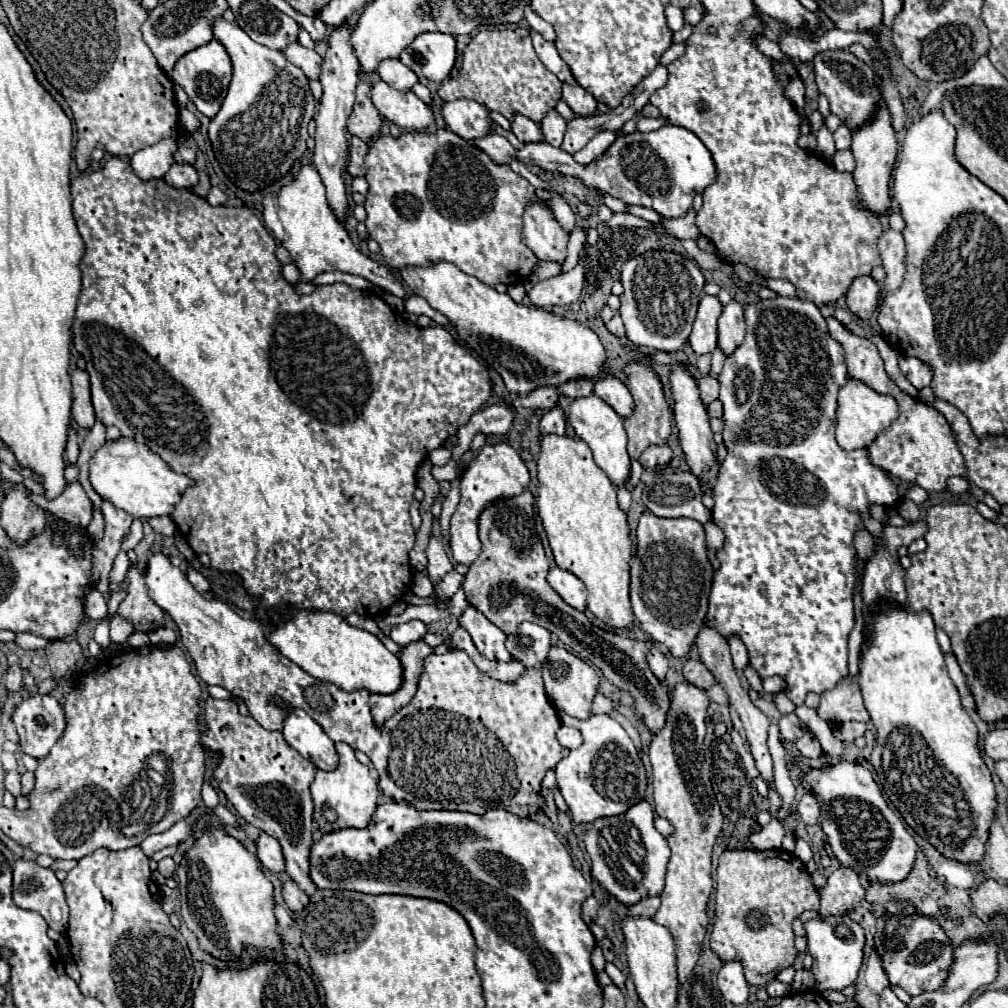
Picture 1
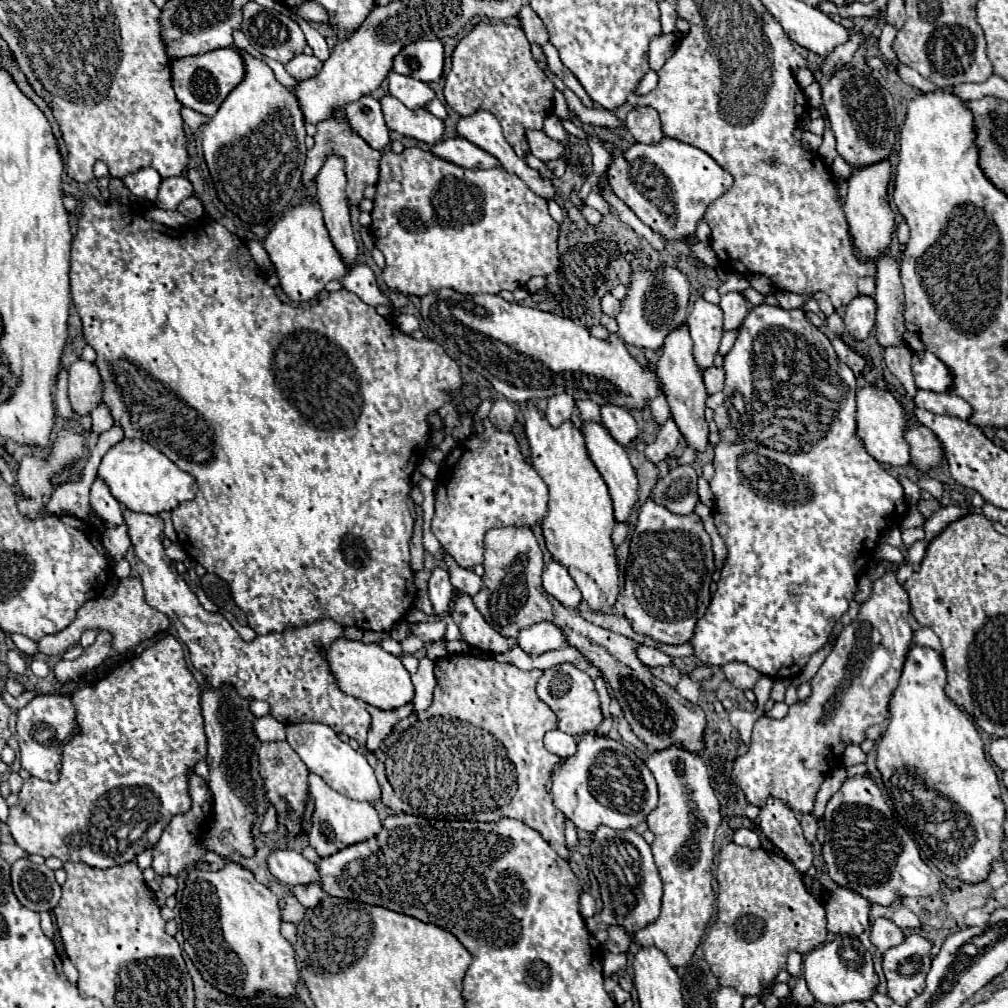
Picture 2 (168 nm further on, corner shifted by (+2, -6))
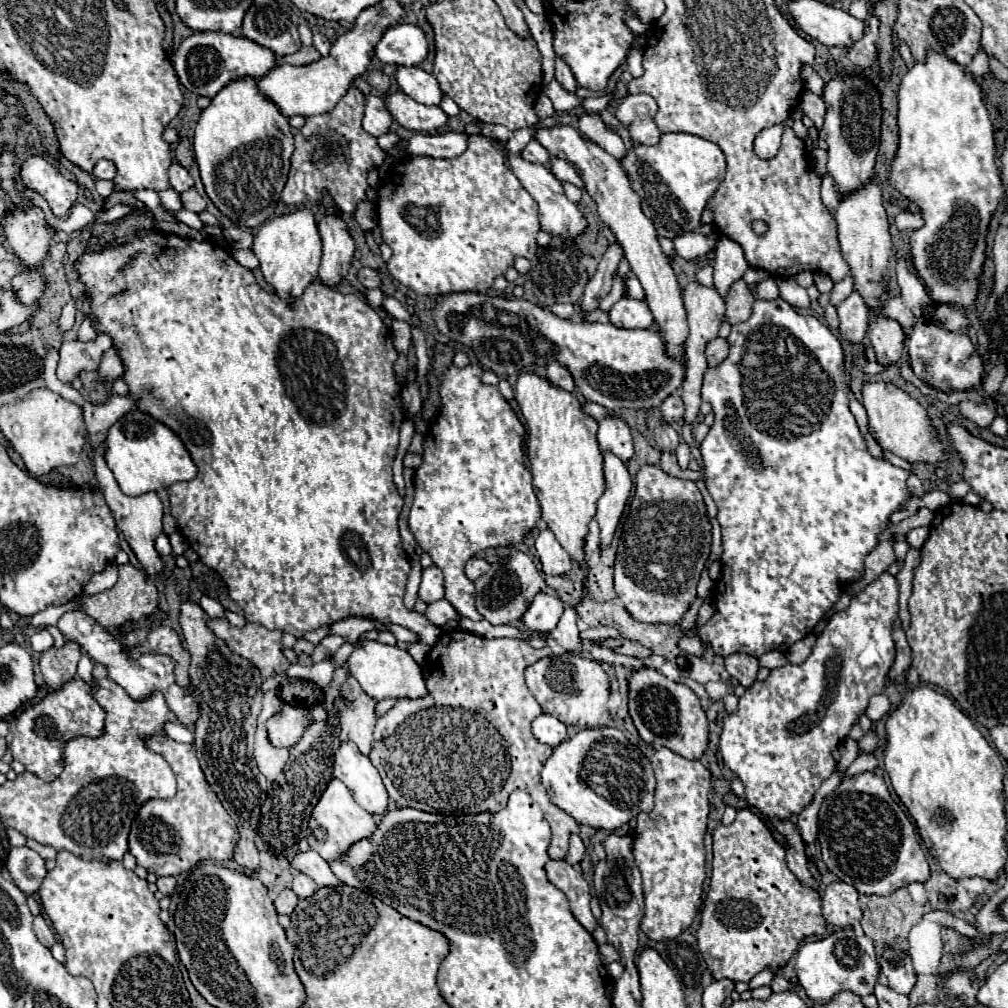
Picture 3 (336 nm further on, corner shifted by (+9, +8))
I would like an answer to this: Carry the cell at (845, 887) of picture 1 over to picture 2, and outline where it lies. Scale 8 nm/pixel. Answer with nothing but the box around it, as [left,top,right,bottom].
[824,888,870,934]

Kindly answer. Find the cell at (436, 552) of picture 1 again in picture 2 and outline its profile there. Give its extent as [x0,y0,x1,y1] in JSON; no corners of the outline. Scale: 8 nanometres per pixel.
[428,568,452,616]

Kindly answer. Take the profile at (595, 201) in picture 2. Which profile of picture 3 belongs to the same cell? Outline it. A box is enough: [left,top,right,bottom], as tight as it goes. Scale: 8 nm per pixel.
[551,158,581,188]

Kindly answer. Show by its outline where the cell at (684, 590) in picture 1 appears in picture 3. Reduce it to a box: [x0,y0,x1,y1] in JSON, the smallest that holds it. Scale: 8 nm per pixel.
[615,466,711,624]

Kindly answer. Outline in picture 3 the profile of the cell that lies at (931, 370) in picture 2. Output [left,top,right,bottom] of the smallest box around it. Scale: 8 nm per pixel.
[907,322,983,392]

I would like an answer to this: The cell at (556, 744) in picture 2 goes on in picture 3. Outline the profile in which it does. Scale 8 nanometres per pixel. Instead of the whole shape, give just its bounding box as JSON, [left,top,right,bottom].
[533,714,567,748]

